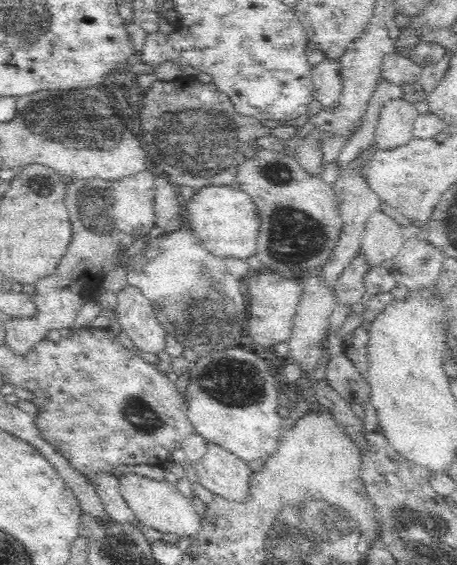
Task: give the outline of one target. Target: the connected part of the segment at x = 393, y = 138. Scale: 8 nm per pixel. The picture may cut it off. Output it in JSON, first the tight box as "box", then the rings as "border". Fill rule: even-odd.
{"box":[373,95,418,149],"border":[[[403,95],[389,99],[377,117],[373,146],[389,149],[389,147],[405,145],[414,137],[413,123],[418,115],[415,104],[407,101]]]}

